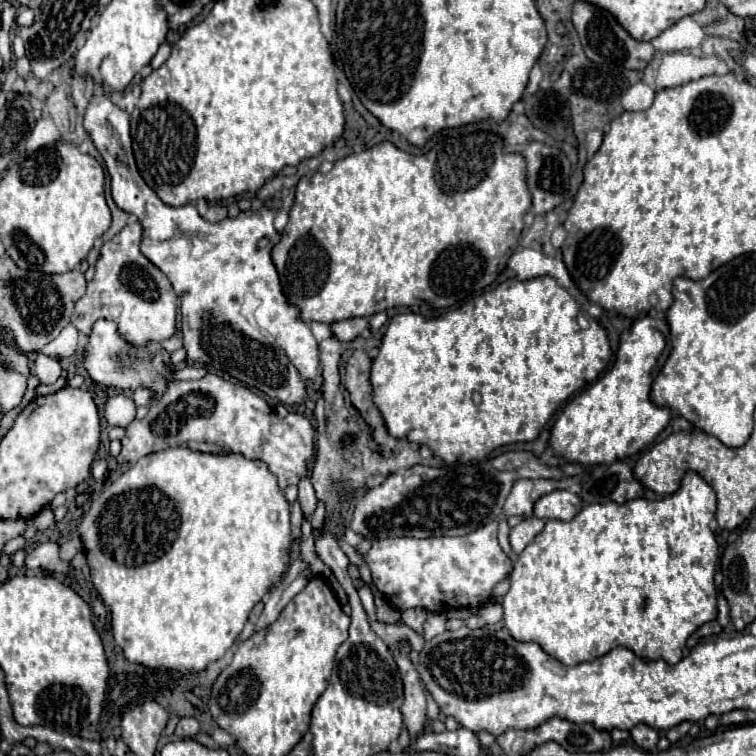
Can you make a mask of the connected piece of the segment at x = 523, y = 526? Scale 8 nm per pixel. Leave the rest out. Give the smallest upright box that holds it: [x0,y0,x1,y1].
[510,518,544,554]

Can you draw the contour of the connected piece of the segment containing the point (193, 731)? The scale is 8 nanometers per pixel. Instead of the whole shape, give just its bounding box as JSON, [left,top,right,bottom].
[176,718,198,738]

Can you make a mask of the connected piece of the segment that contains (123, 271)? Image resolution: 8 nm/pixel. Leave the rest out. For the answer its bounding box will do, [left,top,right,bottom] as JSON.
[72,222,178,348]

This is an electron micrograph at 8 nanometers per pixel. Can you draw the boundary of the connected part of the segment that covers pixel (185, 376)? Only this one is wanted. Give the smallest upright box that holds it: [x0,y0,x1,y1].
[172,366,207,380]

